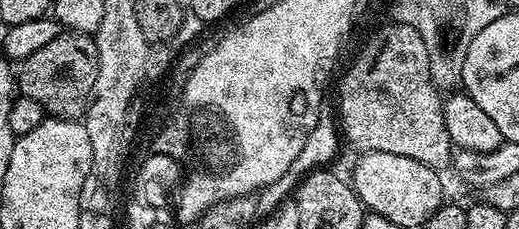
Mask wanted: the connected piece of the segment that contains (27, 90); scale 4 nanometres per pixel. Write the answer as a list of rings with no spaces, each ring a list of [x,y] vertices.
[[[60,31],[53,42],[41,46],[37,54],[29,54],[17,72],[17,88],[22,95],[39,102],[44,113],[51,118],[73,120],[82,117],[91,99],[93,82],[99,73],[99,59],[94,39],[90,35]]]

